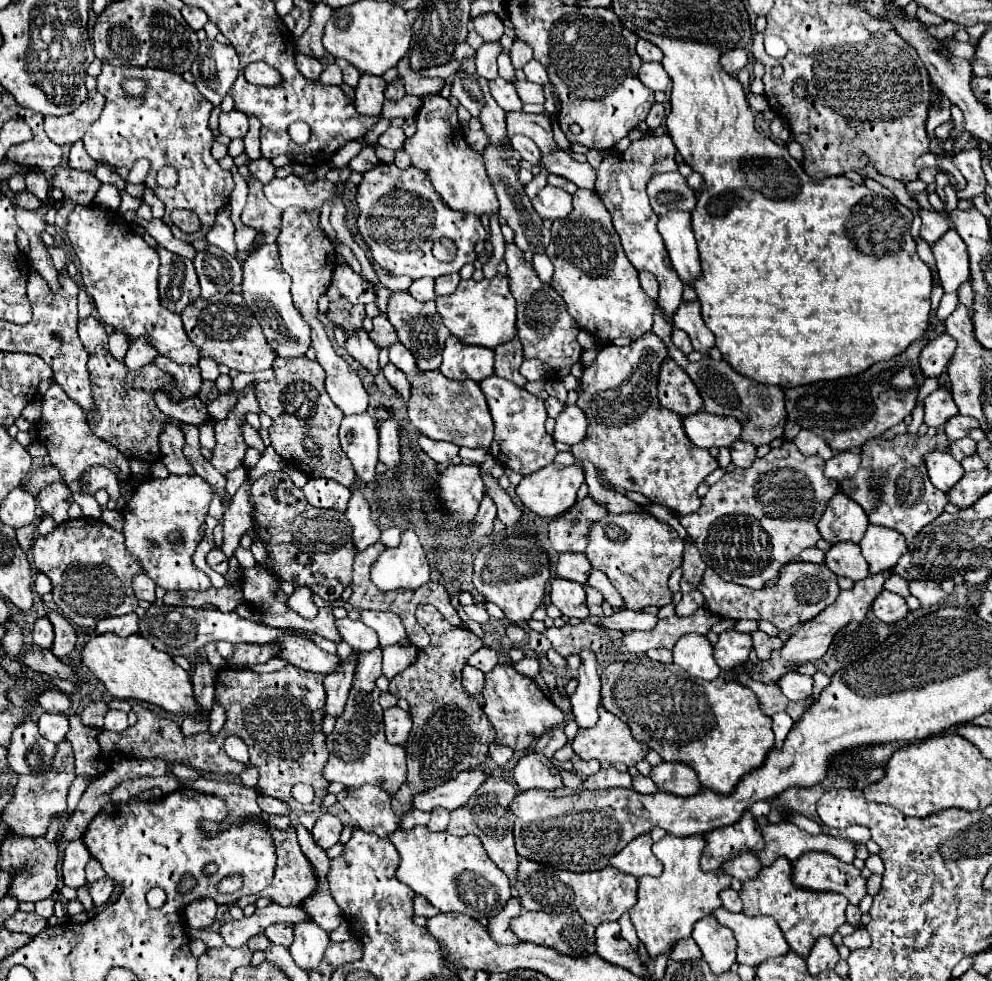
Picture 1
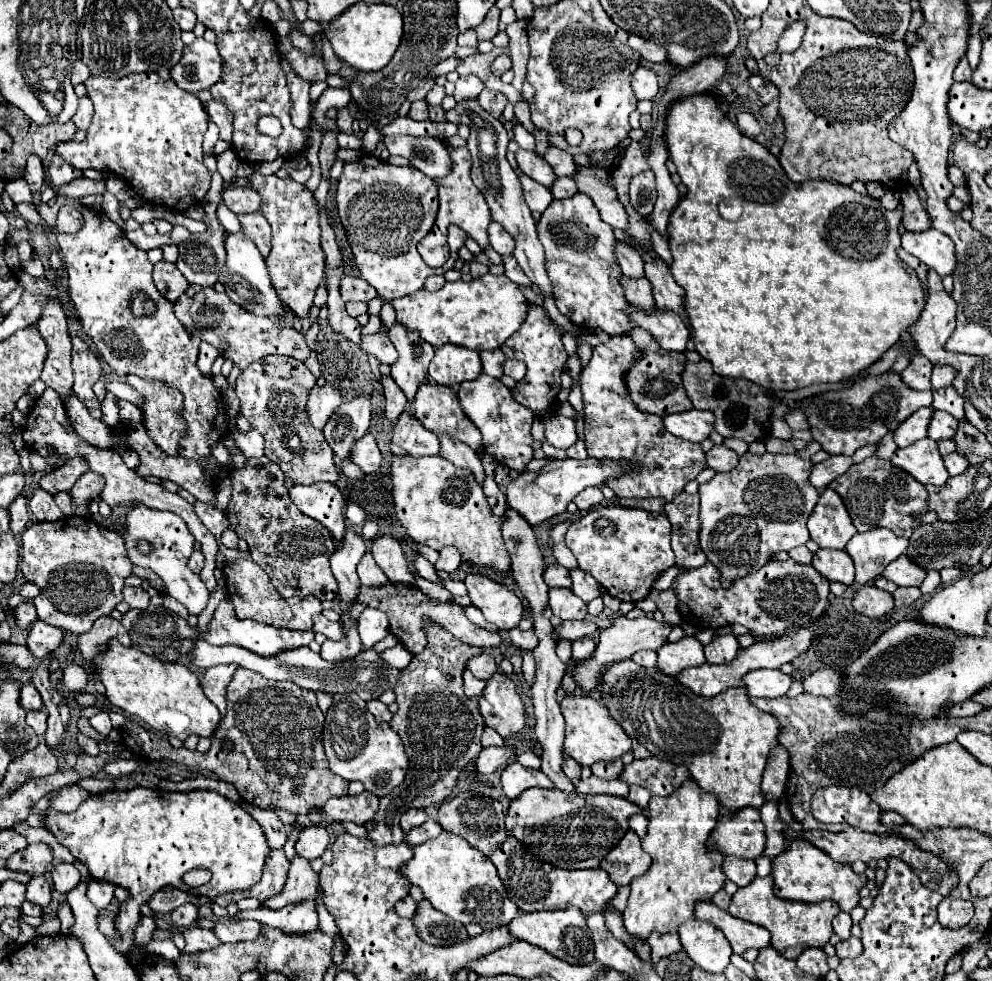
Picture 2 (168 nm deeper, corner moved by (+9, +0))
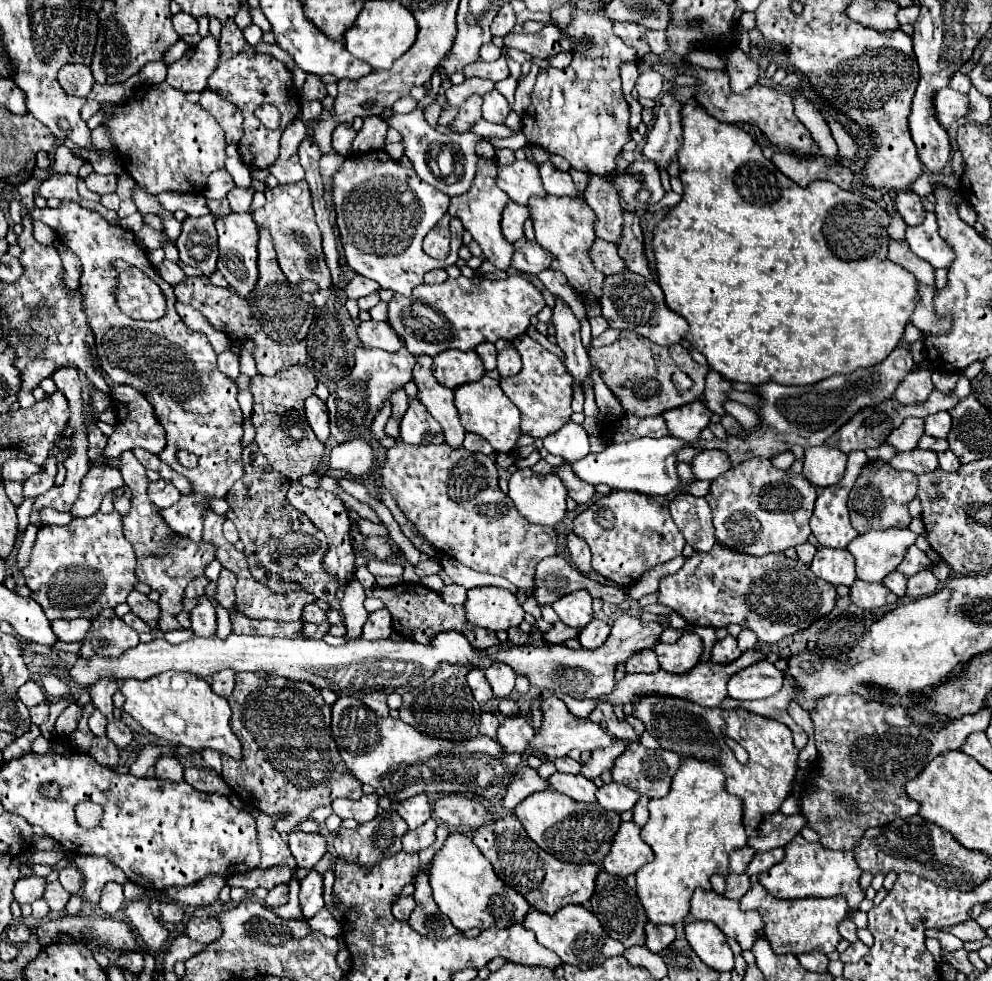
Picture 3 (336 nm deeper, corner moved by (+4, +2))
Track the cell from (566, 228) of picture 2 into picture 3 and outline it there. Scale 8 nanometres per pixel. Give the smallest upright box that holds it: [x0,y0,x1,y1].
[529,196,605,302]

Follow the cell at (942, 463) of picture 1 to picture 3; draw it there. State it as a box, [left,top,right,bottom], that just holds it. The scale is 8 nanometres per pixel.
[889,450,939,474]

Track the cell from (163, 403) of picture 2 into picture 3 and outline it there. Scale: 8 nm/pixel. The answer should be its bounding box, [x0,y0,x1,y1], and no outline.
[103,386,167,458]

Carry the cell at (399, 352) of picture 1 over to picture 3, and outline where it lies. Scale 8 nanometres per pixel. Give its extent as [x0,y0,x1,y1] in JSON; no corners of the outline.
[357,320,401,352]

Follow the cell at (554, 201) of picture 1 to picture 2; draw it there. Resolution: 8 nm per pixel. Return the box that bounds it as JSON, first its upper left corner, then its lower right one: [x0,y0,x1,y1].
[518,174,554,214]

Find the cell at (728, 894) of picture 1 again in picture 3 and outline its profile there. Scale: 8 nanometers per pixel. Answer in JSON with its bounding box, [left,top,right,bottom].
[723,872,751,900]

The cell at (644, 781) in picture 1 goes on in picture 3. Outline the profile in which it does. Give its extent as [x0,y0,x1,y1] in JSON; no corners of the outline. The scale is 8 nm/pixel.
[633,796,649,826]

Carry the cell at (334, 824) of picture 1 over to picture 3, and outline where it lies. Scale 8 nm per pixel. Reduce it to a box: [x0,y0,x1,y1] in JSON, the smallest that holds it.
[287,830,327,868]

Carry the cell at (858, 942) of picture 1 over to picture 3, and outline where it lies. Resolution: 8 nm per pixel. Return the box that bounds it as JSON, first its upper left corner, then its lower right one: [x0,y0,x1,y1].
[841,940,869,962]

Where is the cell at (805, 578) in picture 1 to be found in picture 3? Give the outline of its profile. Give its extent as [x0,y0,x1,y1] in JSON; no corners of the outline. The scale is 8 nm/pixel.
[659,546,837,644]

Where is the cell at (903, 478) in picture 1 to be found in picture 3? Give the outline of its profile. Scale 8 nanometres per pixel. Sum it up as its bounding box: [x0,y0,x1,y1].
[849,460,917,534]

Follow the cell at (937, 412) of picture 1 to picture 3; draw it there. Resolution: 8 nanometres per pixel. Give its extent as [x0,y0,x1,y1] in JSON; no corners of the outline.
[887,418,925,452]

